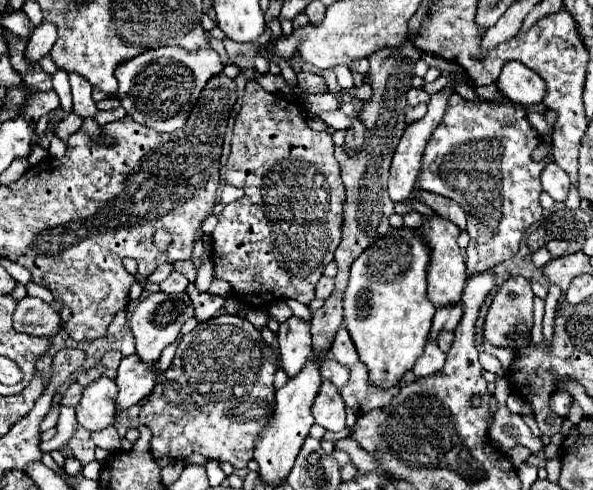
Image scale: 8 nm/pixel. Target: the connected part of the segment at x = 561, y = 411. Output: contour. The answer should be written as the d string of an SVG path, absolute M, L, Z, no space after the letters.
M557 391L550 400L550 408L556 415L566 417L569 413L573 397L565 391Z

